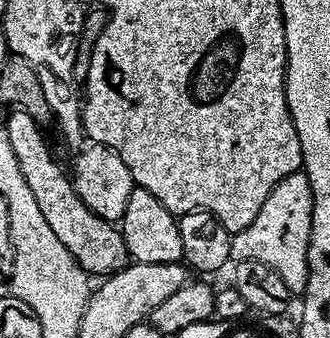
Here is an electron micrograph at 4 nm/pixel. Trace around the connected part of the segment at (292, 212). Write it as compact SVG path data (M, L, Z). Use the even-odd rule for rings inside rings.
M298 171L279 179L259 207L259 215L251 219L251 223L243 231L233 234L231 258L234 262L254 261L267 263L287 283L290 294L304 294L309 282L309 240L311 239L311 223L313 222L313 192L309 177Z

